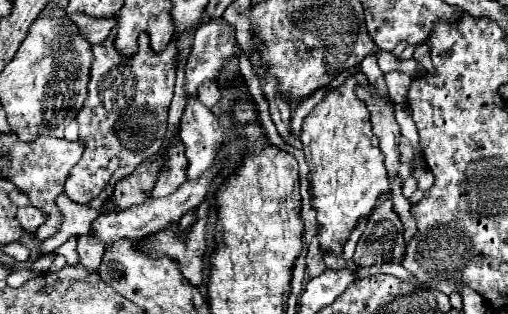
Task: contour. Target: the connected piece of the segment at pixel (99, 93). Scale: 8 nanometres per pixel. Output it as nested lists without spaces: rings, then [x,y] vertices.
[[[115,28],[105,42],[91,46],[91,52],[89,98],[77,114],[79,140],[83,140],[87,148],[65,182],[65,194],[81,204],[91,202],[105,188],[117,168],[135,168],[157,154],[167,130],[167,110],[173,98],[177,70],[173,68],[173,44],[157,54],[145,32],[139,35],[138,51],[133,56],[121,56],[121,52],[117,52]]]

